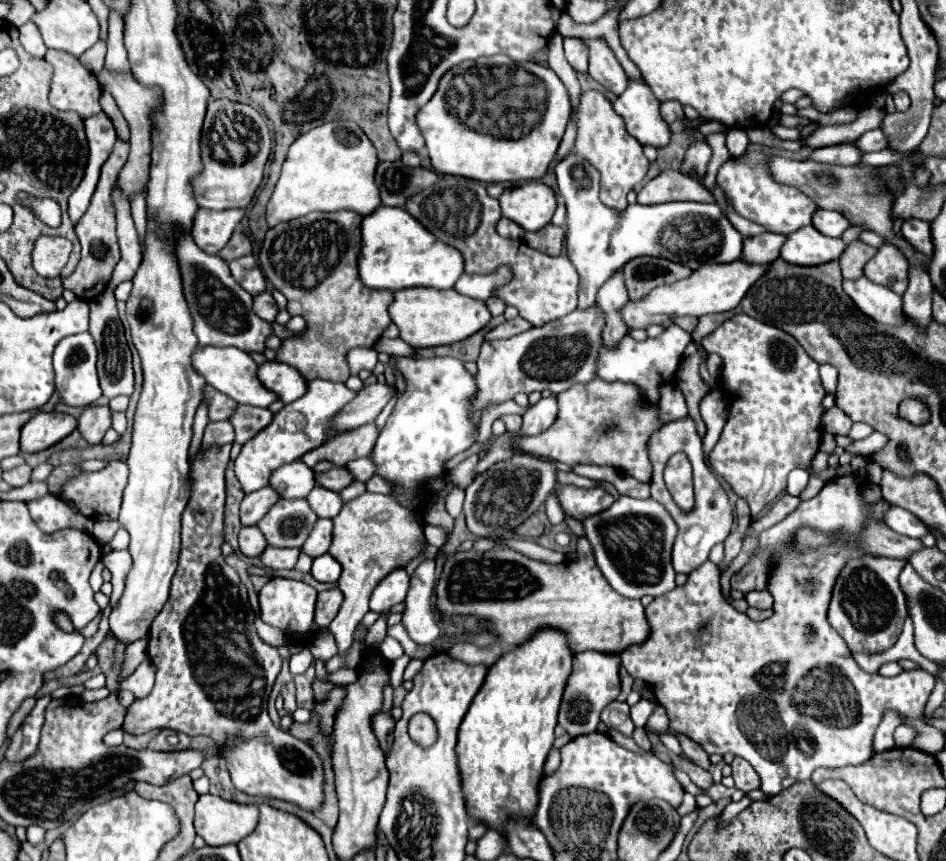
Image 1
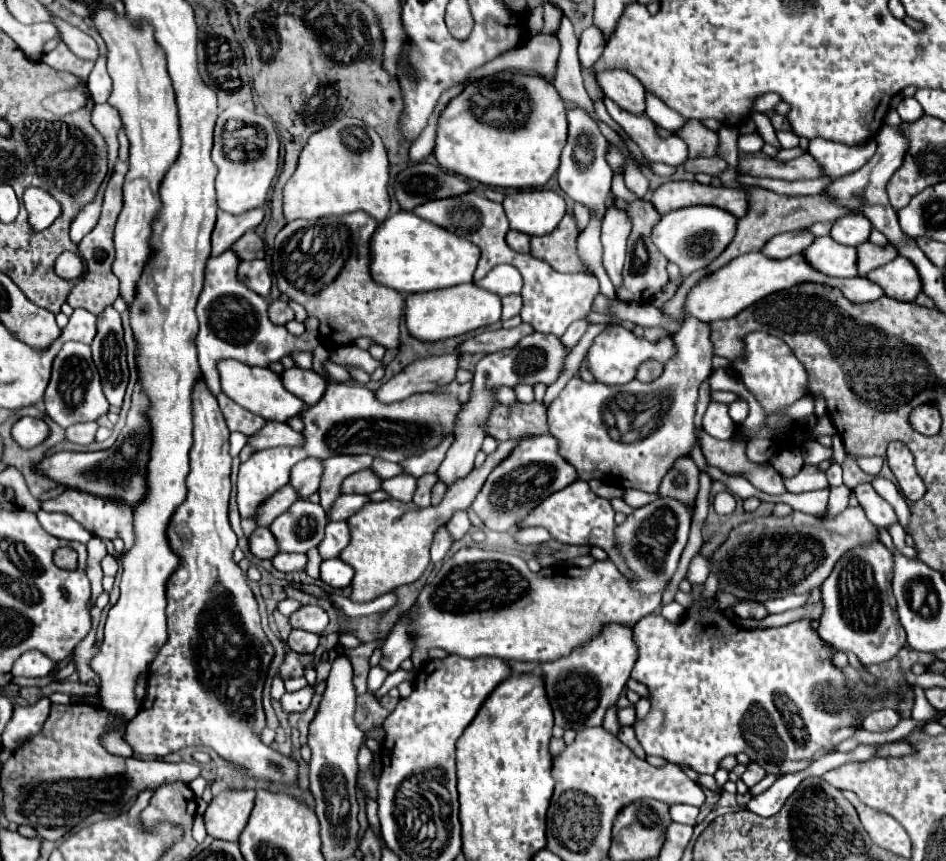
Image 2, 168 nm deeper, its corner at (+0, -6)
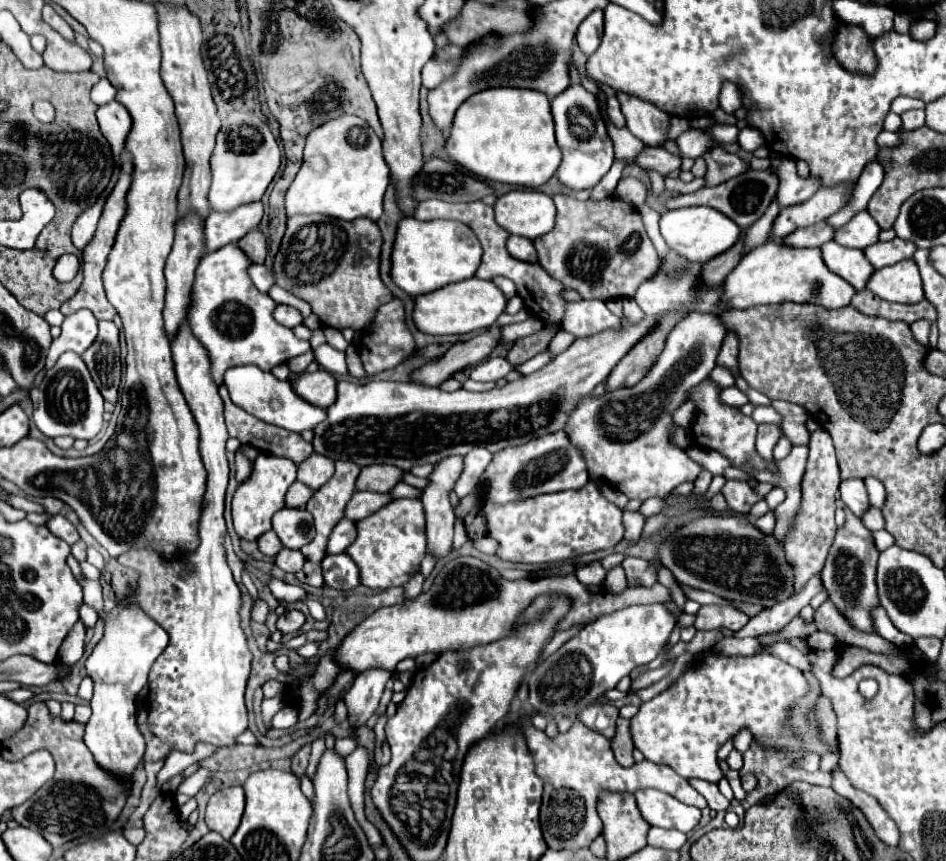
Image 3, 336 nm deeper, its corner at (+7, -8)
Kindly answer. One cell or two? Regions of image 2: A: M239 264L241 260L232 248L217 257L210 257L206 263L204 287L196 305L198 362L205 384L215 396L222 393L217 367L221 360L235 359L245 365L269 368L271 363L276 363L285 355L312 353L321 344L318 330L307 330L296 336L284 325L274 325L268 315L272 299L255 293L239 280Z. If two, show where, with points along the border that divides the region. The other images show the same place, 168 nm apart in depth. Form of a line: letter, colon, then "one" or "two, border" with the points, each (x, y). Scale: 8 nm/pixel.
A: one

